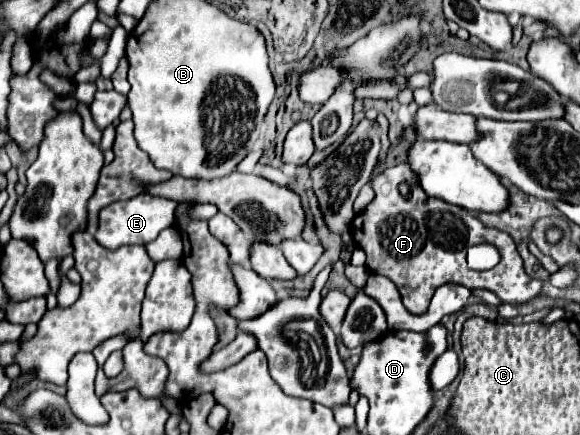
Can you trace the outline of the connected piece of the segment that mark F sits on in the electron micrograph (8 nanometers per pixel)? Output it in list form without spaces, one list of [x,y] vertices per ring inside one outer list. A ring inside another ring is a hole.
[[[401,162],[393,168],[387,168],[385,172],[377,174],[371,180],[371,186],[373,186],[375,198],[351,222],[353,242],[357,244],[357,248],[361,248],[367,254],[365,264],[367,264],[369,272],[387,276],[391,282],[395,282],[397,290],[401,294],[403,306],[411,314],[427,312],[435,288],[441,284],[447,284],[447,282],[461,284],[469,290],[489,290],[495,296],[499,296],[501,302],[509,302],[509,304],[523,304],[523,302],[533,300],[539,294],[541,282],[531,280],[525,274],[523,260],[521,260],[511,236],[501,232],[501,230],[485,230],[485,226],[481,226],[481,222],[477,222],[477,218],[469,210],[447,204],[439,198],[429,198],[425,194],[425,190],[421,190],[421,184],[417,182],[417,174],[409,172],[407,162]],[[475,244],[493,244],[495,248],[499,248],[501,250],[501,262],[495,268],[485,270],[485,272],[469,270],[465,256],[467,256],[467,248],[471,248]]]

